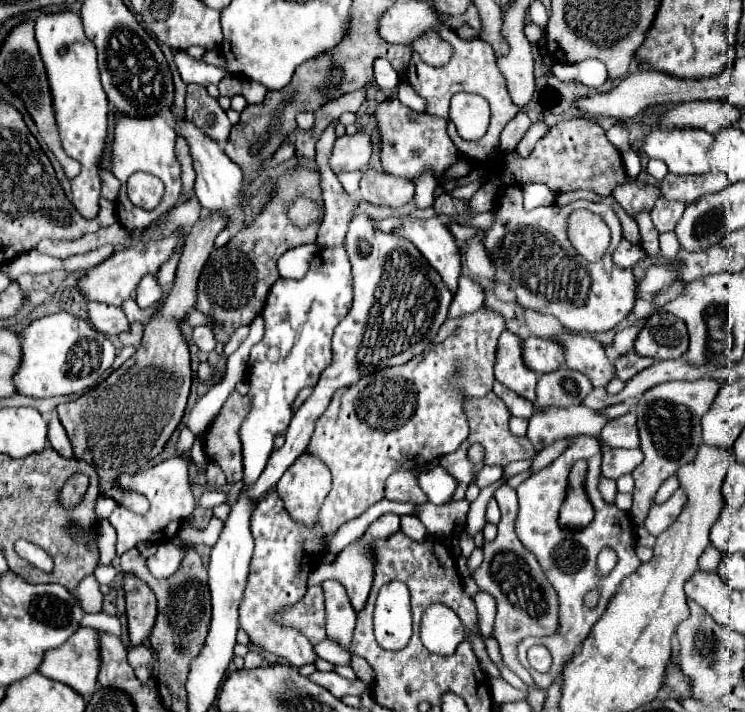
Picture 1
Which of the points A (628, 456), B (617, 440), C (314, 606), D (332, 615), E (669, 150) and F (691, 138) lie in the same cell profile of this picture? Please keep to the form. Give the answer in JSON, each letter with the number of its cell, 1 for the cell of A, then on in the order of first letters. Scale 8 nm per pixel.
{"A":1,"B":2,"C":3,"D":4,"E":5,"F":5}

